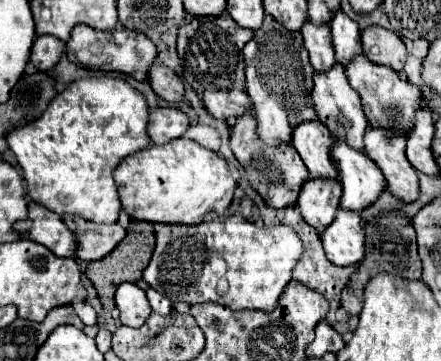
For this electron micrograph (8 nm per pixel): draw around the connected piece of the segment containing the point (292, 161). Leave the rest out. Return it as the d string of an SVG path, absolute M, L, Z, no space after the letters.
M248 110L236 118L236 124L232 126L230 148L232 148L234 156L238 158L238 162L244 166L252 188L266 200L268 206L284 208L286 204L296 204L298 192L300 192L304 180L310 178L310 174L306 172L306 166L302 164L302 158L298 156L298 152L294 150L292 144L280 142L276 146L268 146L260 140L260 136L256 132L256 118L254 118L252 110Z

